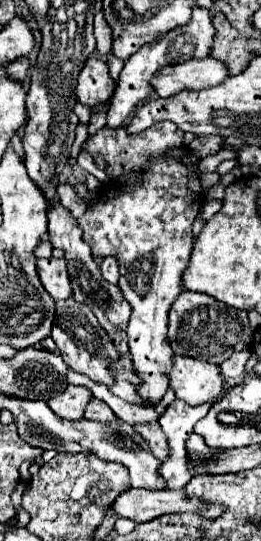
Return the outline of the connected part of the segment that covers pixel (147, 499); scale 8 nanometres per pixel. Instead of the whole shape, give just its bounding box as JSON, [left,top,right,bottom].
[111,488,221,524]

